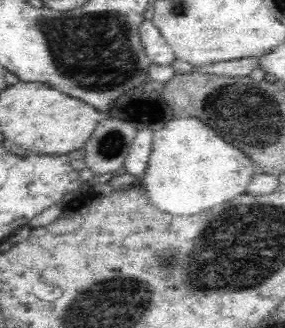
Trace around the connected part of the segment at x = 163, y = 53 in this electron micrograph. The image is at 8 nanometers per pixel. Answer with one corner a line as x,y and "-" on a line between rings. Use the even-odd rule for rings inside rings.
143,20
137,26
137,36
143,48
145,58
151,62
151,66
171,66
177,58
171,46
163,40
161,32
155,28
151,20

